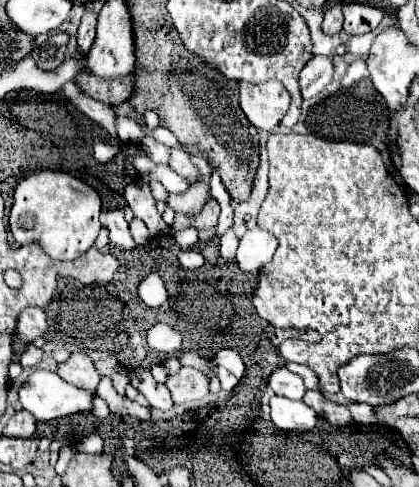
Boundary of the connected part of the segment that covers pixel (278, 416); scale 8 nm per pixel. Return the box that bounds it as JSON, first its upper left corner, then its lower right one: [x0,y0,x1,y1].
[271,402,317,430]

